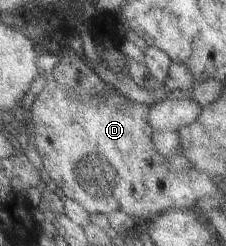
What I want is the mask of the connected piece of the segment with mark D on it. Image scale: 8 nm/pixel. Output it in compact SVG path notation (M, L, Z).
M62 48L61 52L56 56L58 56L56 65L45 74L46 80L44 82L44 87L34 96L32 104L29 107L31 123L34 127L35 150L38 153L38 156L40 156L44 170L48 172L48 176L51 178L51 187L53 189L58 188L64 197L76 202L88 214L103 213L104 215L107 215L110 211L118 210L134 217L136 222L148 222L158 213L177 207L193 209L198 196L204 197L204 194L206 194L208 188L210 188L208 177L201 171L197 171L193 168L191 168L186 175L182 172L171 170L167 157L162 156L162 154L159 154L154 150L151 140L152 129L147 124L150 107L131 102L118 91L109 89L109 86L100 80L100 78L93 72L93 70L90 70L89 66L80 57L75 56L70 48L68 48L68 50Z

